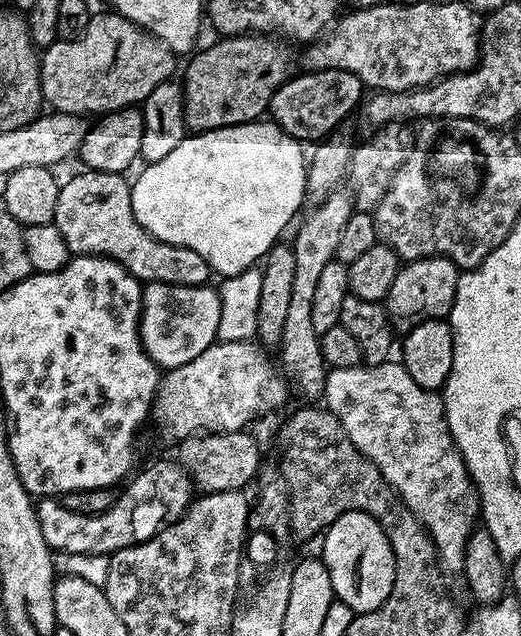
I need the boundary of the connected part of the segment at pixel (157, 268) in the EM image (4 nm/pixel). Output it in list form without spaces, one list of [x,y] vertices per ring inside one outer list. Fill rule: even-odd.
[[[80,172],[61,185],[59,203],[55,203],[53,224],[67,242],[70,254],[109,257],[112,261],[118,261],[132,277],[142,283],[158,281],[168,285],[203,285],[210,280],[208,277],[211,277],[211,270],[203,255],[187,247],[163,243],[158,237],[147,232],[139,223],[139,219],[135,219],[135,211],[131,207],[131,185],[122,174]]]

